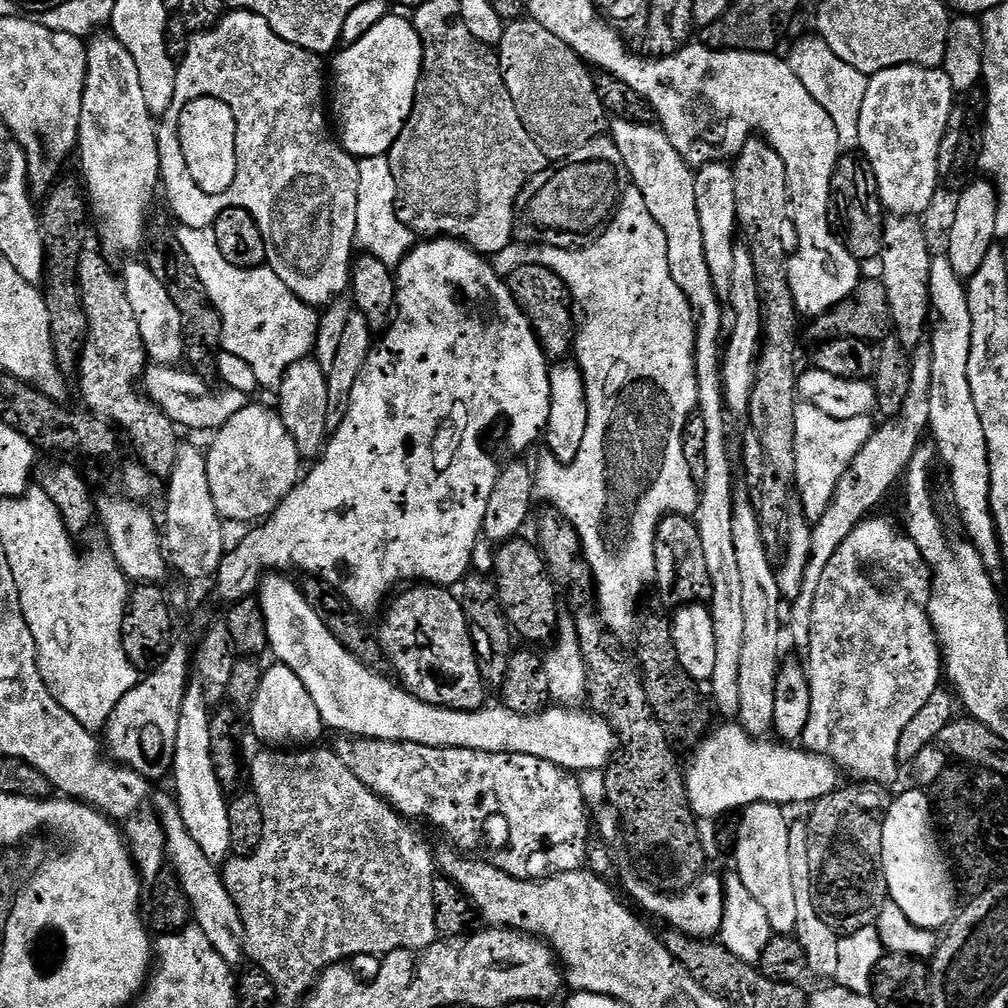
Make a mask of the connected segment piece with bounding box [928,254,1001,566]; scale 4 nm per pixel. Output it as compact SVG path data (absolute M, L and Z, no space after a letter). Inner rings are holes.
M933 255L932 265L928 271L928 293L932 296L931 311L934 313L934 327L930 332L930 418L928 427L939 459L944 459L948 467L948 476L952 479L952 500L956 503L956 512L964 523L967 539L972 541L978 556L984 563L992 566L995 560L1001 559L1000 537L996 531L996 522L992 518L990 506L990 466L988 465L988 447L986 446L986 430L982 430L982 418L978 418L978 410L974 407L974 394L970 394L970 378L968 363L970 362L970 346L972 345L972 319L968 305L968 293L962 278L954 274L954 266L950 266L947 255Z

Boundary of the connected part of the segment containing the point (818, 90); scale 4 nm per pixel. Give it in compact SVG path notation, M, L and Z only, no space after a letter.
M819 34L811 35L802 37L793 46L792 56L790 55L792 69L794 74L798 74L798 82L802 82L802 86L806 86L810 94L814 94L814 102L818 102L818 106L822 106L822 110L830 114L834 130L838 130L841 149L855 149L860 138L858 122L862 118L862 101L866 98L869 77L854 70L850 62L842 62L842 58L838 58L838 54L834 54L834 50L826 46Z

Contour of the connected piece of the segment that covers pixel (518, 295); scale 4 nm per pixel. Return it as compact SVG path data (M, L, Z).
M531 264L514 268L512 273L507 276L506 283L521 308L524 309L524 313L527 314L528 321L532 324L532 329L536 331L536 336L540 340L540 347L549 357L567 357L564 355L567 352L569 355L576 343L578 324L575 319L572 321L574 301L568 288L562 282L562 278L558 278L558 274L546 266Z

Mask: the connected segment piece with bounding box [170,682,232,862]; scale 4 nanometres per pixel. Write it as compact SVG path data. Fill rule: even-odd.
M189 683L182 702L176 753L172 759L170 776L171 779L176 779L174 799L180 806L182 822L186 822L186 830L190 830L190 838L194 838L198 846L202 846L202 854L206 854L206 858L214 862L224 862L229 859L232 852L228 817L230 800L219 778L214 774L214 762L210 750L211 721L210 705L204 696L203 683Z

